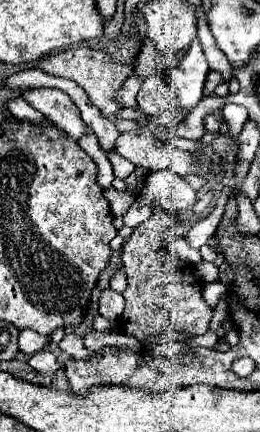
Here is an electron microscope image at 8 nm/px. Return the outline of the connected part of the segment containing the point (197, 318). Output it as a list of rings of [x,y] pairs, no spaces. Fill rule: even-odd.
[[[155,208],[151,220],[143,222],[133,230],[123,242],[121,262],[127,276],[127,290],[123,292],[125,310],[121,314],[119,326],[125,334],[135,336],[143,342],[151,334],[171,334],[189,332],[191,336],[205,334],[213,318],[213,308],[205,302],[201,294],[201,282],[193,274],[183,274],[173,258],[165,258],[169,248],[165,246],[165,230],[171,228],[173,218],[169,218],[163,208]]]

